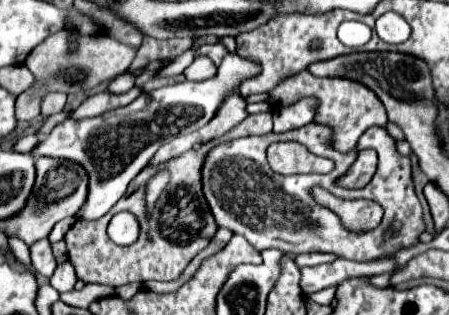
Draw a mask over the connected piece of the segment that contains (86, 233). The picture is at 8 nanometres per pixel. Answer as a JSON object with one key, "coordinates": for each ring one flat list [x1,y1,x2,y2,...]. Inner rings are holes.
{"coordinates":[[271,112,251,114,241,124,231,129,224,136,214,139,195,149,187,150,185,154,169,160,158,166,147,166,130,182,126,195,124,195,109,214,105,214,99,220,77,220,71,230,65,234,67,244,67,258,75,268,77,280,83,280,85,284,107,284,107,286,123,286,131,282,147,282,147,280,175,280,183,272,183,268,189,264,189,260,203,250,209,240,213,238,217,224,213,220,213,214,209,212,209,206,205,204,205,198,201,196,201,182,199,172,205,158,205,152,217,146,222,141,232,140,233,137,245,137,250,135,264,135,271,132],[159,169,168,169,171,172,171,182,167,184,163,196,159,196,153,216,145,218,145,204,143,204,143,188,148,180],[121,211,135,212,139,224,143,224,143,238,137,238,131,246,119,246,109,240,107,236,107,224,113,214]]}

